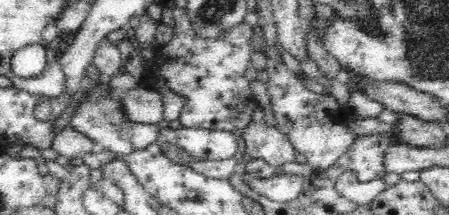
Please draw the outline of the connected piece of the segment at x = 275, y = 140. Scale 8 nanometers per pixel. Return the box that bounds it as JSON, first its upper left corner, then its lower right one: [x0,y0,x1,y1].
[242,119,296,169]

